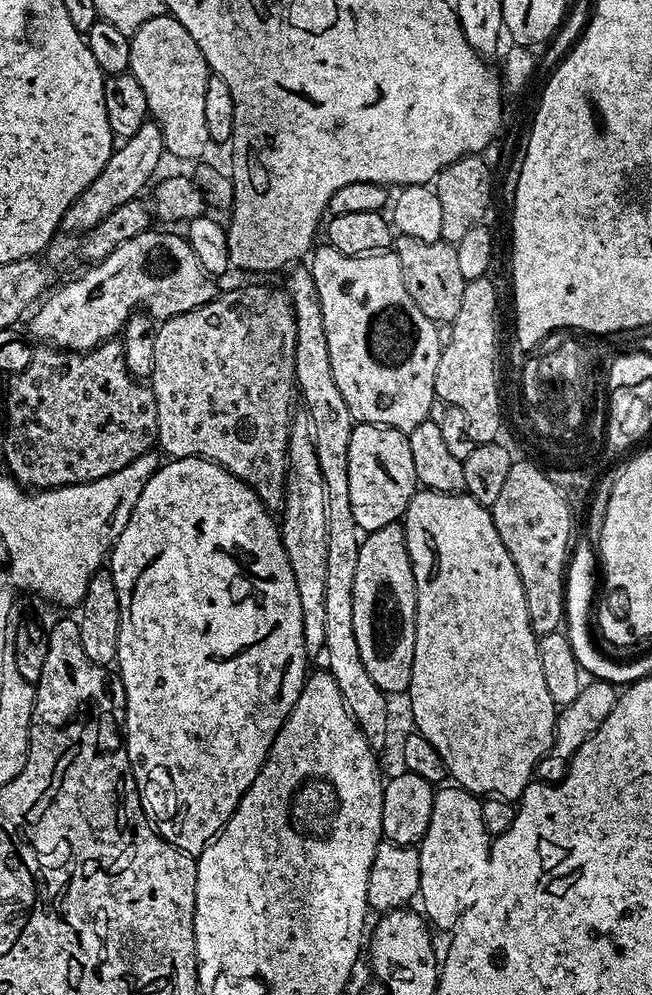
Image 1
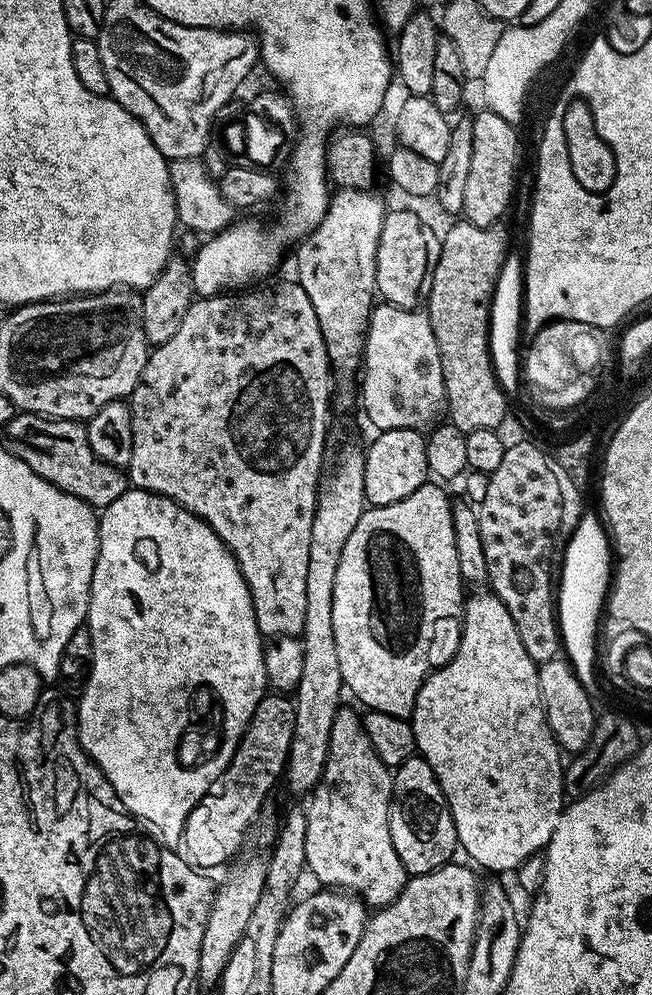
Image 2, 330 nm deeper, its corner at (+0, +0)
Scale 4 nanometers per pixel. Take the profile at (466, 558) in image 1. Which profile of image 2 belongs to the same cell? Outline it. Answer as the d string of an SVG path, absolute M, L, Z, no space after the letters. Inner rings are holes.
M494 594L472 595L469 595L464 602L462 611L464 629L460 632L460 645L457 646L452 661L445 668L433 667L429 671L423 686L418 690L418 698L414 702L410 723L414 730L417 753L427 762L430 770L434 770L434 774L438 778L438 786L442 790L450 814L454 818L456 839L462 852L469 856L467 859L473 865L481 864L488 872L512 874L515 873L517 866L526 862L526 858L543 853L549 842L552 841L552 837L557 835L559 828L556 827L560 824L560 811L563 810L564 803L566 803L564 795L565 765L562 760L560 764L562 749L556 743L544 713L544 703L540 697L540 687L538 686L538 665L530 658L530 654L526 654L526 646L522 646L522 638L518 638L518 626L514 626L514 618L510 618L510 610L506 610L506 606L502 606L502 602Z

